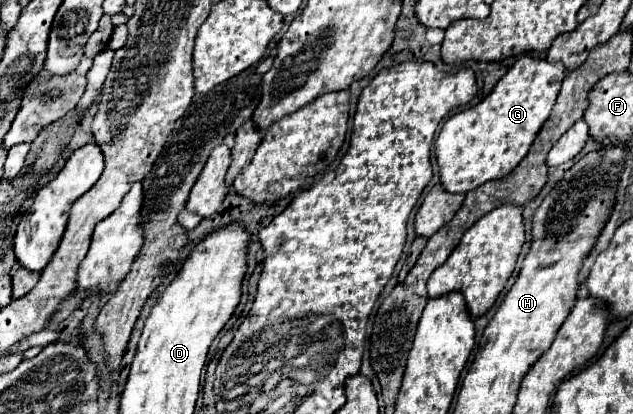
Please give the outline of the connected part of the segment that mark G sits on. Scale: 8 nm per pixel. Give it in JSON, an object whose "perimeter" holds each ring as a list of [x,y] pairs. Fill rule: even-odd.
{"perimeter":[[[523,55],[481,103],[451,115],[435,143],[443,187],[451,193],[467,193],[485,181],[505,177],[517,167],[549,117],[563,77],[563,63],[549,63],[545,59]]]}

